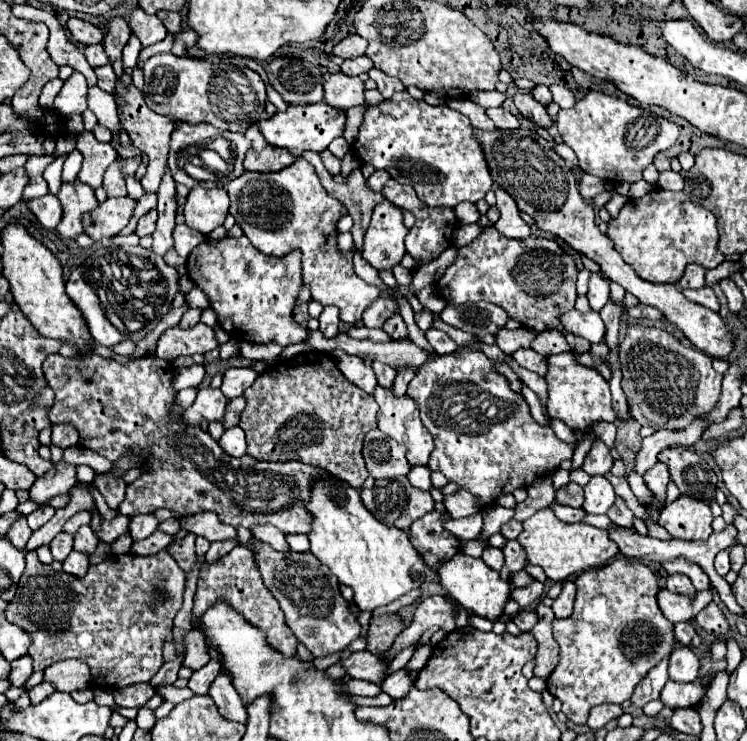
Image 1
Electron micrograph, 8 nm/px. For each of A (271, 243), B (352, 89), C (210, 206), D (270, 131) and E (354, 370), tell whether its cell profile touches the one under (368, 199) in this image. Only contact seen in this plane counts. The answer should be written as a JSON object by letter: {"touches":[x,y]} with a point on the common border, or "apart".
{"A":{"touches":[323,186]},"B":"apart","C":"apart","D":{"touches":[309,150]},"E":"apart"}

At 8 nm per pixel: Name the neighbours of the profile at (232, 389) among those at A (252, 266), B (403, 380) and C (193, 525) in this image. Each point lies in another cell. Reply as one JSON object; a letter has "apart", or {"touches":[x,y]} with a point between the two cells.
{"A":"apart","B":"apart","C":"apart"}

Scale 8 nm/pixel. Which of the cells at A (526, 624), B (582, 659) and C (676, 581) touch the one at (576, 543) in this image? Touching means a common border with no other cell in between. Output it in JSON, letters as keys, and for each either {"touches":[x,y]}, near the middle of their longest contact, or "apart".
{"A":"apart","B":{"touches":[588,569]},"C":"apart"}

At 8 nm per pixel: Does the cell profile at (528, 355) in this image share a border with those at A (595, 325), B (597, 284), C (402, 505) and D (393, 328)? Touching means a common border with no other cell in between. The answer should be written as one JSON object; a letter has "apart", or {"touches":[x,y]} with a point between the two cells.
{"A":"apart","B":"apart","C":"apart","D":"apart"}

